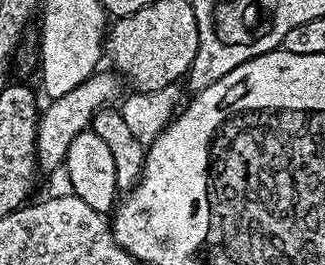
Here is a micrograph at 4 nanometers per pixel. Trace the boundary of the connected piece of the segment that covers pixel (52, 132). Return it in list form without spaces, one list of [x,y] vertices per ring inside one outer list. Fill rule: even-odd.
[[[99,68],[90,75],[84,84],[72,88],[72,92],[64,92],[64,96],[53,99],[50,107],[43,109],[38,116],[38,135],[36,136],[36,148],[38,149],[38,164],[43,171],[54,170],[63,165],[66,153],[72,140],[78,133],[91,129],[94,117],[98,111],[117,103],[123,97],[122,86],[124,82],[113,69]]]

